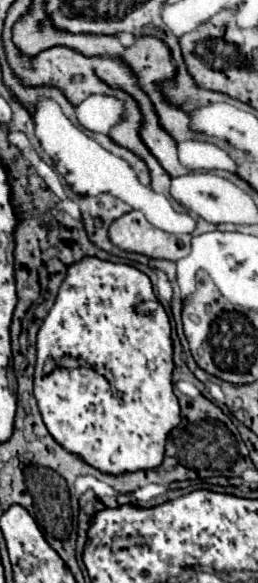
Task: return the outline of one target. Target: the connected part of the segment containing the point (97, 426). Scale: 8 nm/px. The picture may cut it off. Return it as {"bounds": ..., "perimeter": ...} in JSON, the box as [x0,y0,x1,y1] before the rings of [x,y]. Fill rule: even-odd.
{"bounds":[34,256,182,476],"perimeter":[[[86,256],[68,268],[54,306],[38,332],[34,396],[42,420],[62,448],[110,476],[158,468],[164,460],[166,440],[182,420],[172,390],[170,320],[160,302],[154,314],[136,314],[134,308],[146,300],[158,302],[144,272],[128,264]],[[64,354],[84,356],[90,364],[112,370],[116,394],[112,394],[110,382],[92,368],[56,366],[42,374],[46,358]]]}

